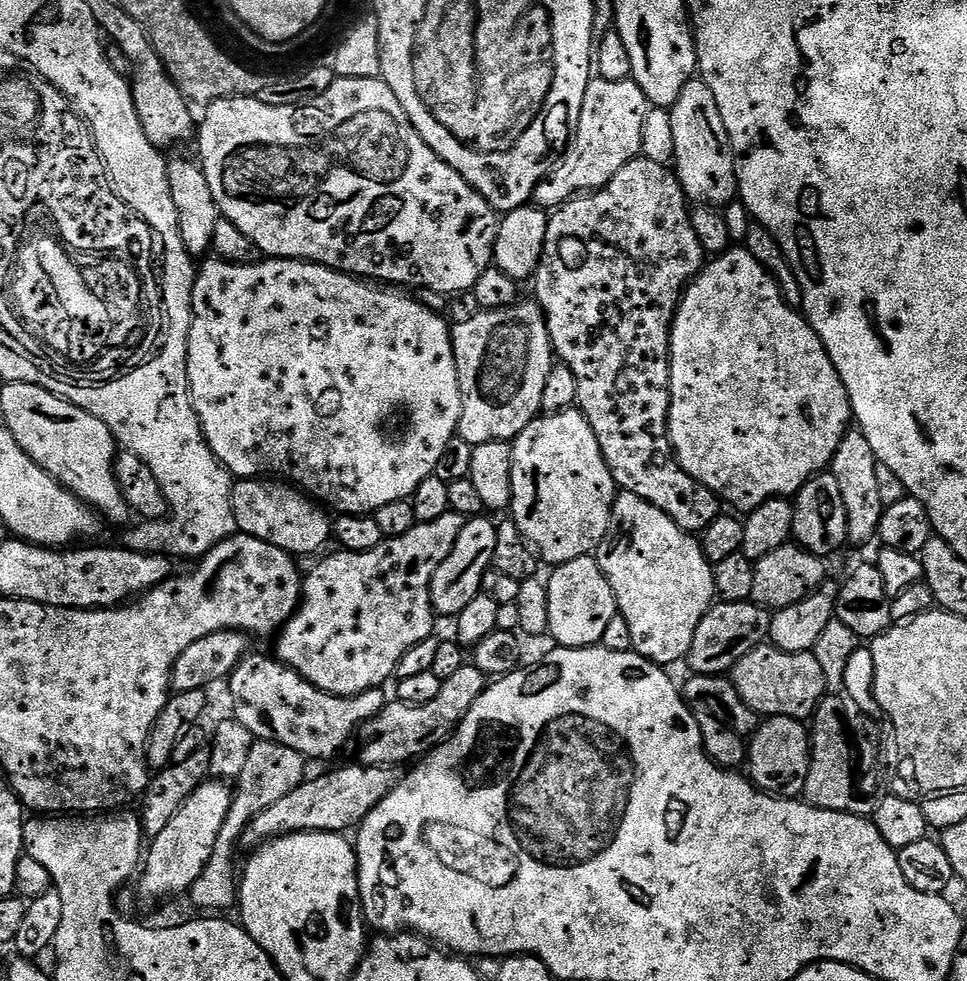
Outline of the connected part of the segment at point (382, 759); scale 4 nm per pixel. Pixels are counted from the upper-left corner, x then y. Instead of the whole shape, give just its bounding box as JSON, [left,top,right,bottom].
[359,662,490,766]

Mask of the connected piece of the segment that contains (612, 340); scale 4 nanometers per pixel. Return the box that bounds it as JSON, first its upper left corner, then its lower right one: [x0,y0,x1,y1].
[534,158,722,534]

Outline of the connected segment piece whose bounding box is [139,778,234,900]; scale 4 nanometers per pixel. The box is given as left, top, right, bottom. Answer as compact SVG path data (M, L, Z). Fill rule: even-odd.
M209 778L190 794L190 798L170 818L170 826L162 834L151 837L142 860L140 892L148 900L168 900L171 896L182 897L192 888L210 862L214 845L218 841L219 830L226 816L234 795L233 789L223 779ZM144 872L144 877L143 876Z

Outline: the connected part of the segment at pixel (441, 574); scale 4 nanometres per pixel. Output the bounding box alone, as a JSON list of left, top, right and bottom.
[432,518,498,618]

